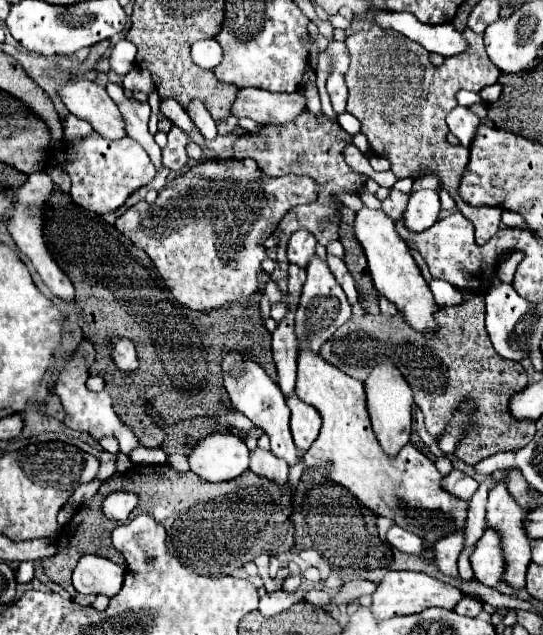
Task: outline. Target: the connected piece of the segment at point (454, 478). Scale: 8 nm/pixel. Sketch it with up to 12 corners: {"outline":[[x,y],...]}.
{"outline":[[454,469],[442,479],[442,489],[470,501],[478,483]]}

